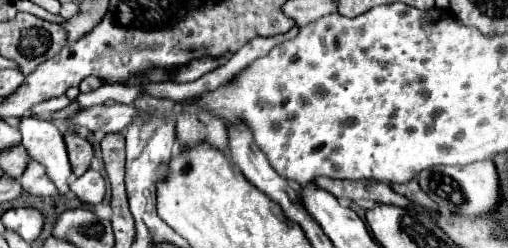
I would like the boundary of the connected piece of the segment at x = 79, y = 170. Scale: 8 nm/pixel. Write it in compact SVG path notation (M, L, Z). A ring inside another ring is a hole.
M63 132L63 138L65 138L65 144L67 144L67 154L69 154L73 174L75 176L85 174L89 170L91 158L93 158L91 144L85 138L81 138L81 136L73 134L73 132Z

